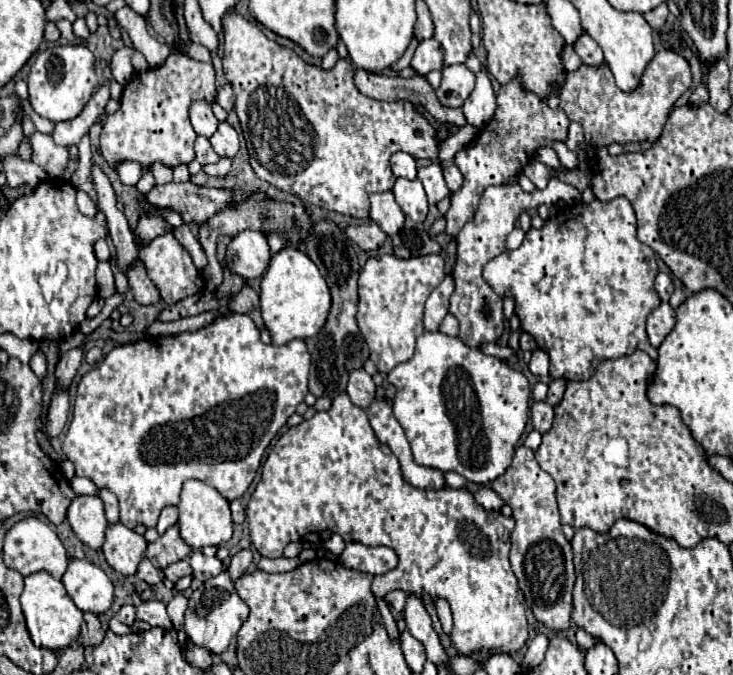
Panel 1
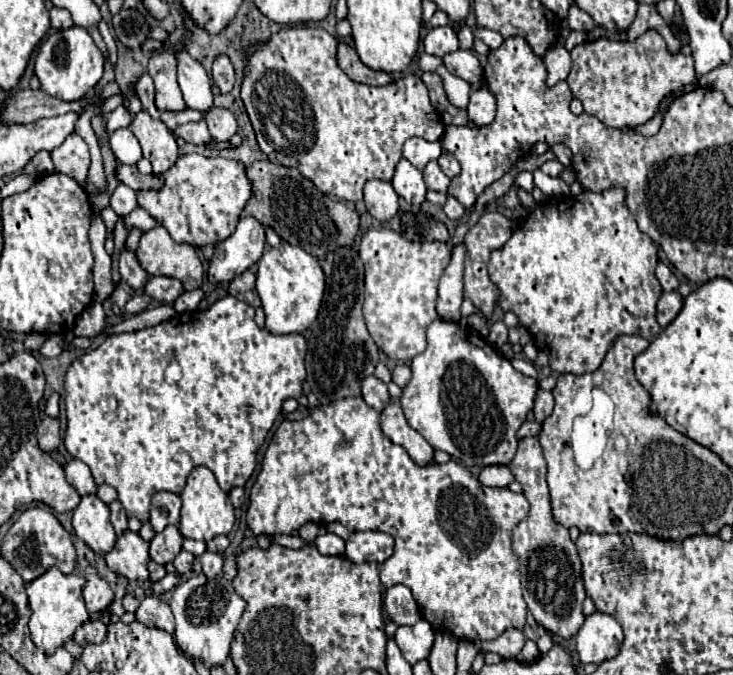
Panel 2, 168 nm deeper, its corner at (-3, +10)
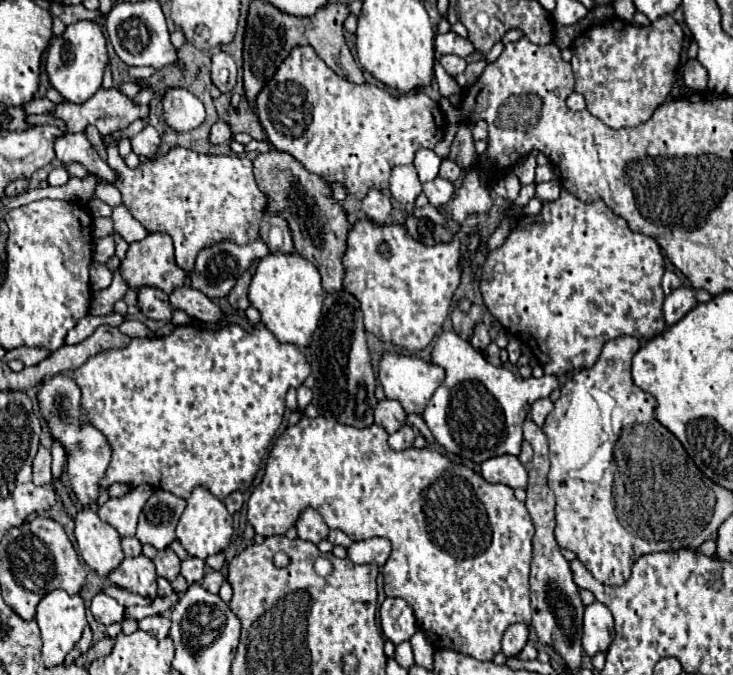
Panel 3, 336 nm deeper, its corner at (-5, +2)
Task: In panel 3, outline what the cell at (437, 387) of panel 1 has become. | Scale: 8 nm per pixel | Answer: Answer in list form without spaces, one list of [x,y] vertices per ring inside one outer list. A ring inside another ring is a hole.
[[[454,330],[438,336],[430,364],[440,366],[446,372],[446,378],[430,398],[422,418],[440,446],[474,464],[482,464],[484,460],[504,454],[518,456],[522,424],[530,406],[540,398],[548,398],[548,394],[558,386],[556,376],[522,378],[506,368],[492,366],[484,352],[476,350],[468,340],[462,340]]]

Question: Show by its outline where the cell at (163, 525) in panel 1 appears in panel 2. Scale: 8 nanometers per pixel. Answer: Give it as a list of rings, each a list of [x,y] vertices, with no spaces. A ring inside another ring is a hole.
[[[158,492],[150,502],[150,524],[154,532],[162,532],[168,524],[178,526],[180,496],[172,492]]]

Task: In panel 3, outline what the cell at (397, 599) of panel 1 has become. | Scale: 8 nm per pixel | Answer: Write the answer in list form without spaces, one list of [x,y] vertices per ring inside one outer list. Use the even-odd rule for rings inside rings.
[[[386,598],[382,602],[380,624],[382,624],[384,636],[394,644],[410,640],[418,630],[414,612],[404,598]]]

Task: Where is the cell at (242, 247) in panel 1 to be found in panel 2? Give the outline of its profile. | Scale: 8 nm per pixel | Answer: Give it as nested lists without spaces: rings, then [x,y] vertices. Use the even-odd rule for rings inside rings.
[[[240,218],[234,234],[216,244],[208,266],[212,284],[226,284],[248,270],[264,254],[264,226],[254,218]]]

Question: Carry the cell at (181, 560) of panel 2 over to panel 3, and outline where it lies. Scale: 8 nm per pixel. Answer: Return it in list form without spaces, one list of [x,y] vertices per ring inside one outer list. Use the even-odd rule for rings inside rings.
[[[186,558],[182,562],[182,572],[180,574],[186,578],[188,586],[192,586],[194,582],[200,582],[204,578],[204,560],[200,560],[200,558]]]

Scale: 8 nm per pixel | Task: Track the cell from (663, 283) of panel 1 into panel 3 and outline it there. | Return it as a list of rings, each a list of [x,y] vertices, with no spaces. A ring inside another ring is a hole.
[[[664,272],[664,276],[662,276],[662,290],[664,290],[664,294],[670,294],[670,292],[674,292],[680,286],[682,286],[682,282],[680,282],[680,278],[674,272]]]

